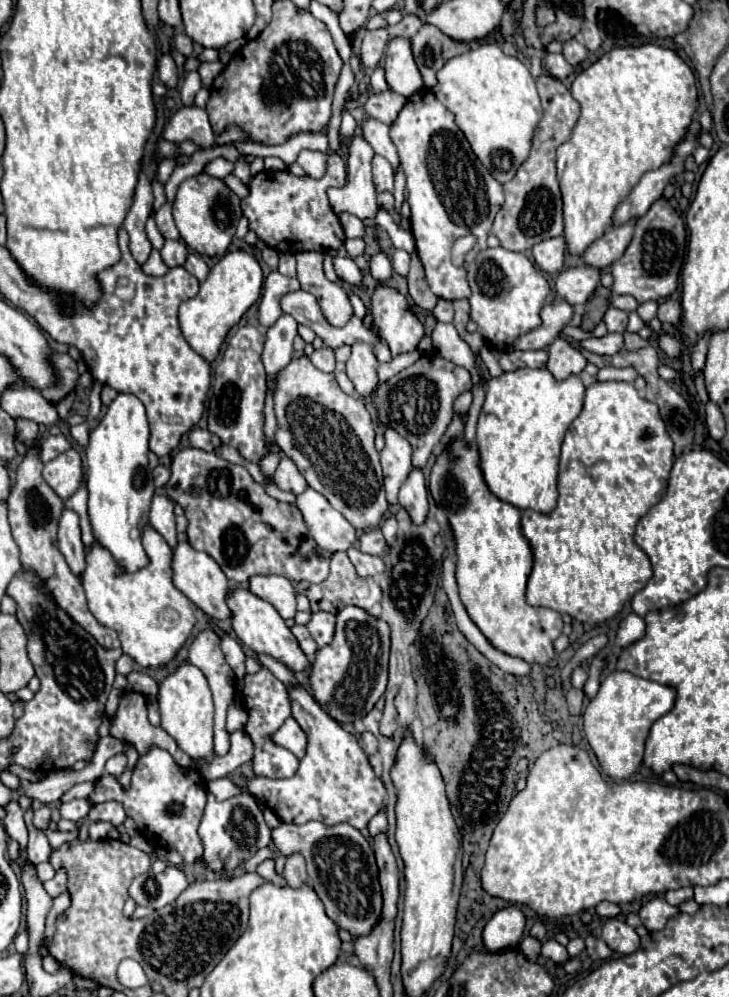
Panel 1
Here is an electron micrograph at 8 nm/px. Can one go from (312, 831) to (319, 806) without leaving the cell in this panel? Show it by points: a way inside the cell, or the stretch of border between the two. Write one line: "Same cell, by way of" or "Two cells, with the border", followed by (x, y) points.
Two cells, with the border (282, 823), (303, 825), (310, 821), (319, 821), (328, 827), (347, 823), (361, 831)

